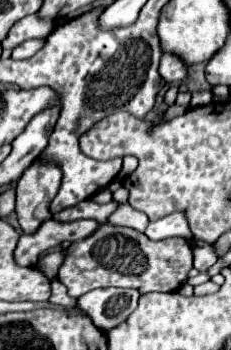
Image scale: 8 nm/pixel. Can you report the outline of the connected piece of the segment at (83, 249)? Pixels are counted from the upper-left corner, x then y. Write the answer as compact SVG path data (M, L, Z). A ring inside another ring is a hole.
M103 223L91 237L73 243L67 249L67 257L59 267L57 279L67 285L71 297L81 297L83 293L99 287L131 287L141 295L153 291L177 291L187 273L193 267L191 247L181 237L151 241L145 233L127 227L113 227Z

